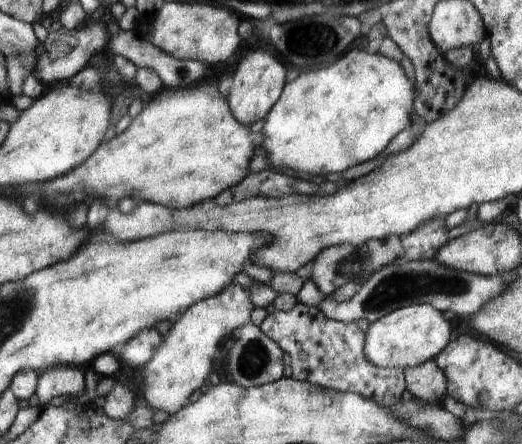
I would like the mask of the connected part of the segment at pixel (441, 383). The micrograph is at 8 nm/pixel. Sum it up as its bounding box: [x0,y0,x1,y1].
[406,359,447,404]

